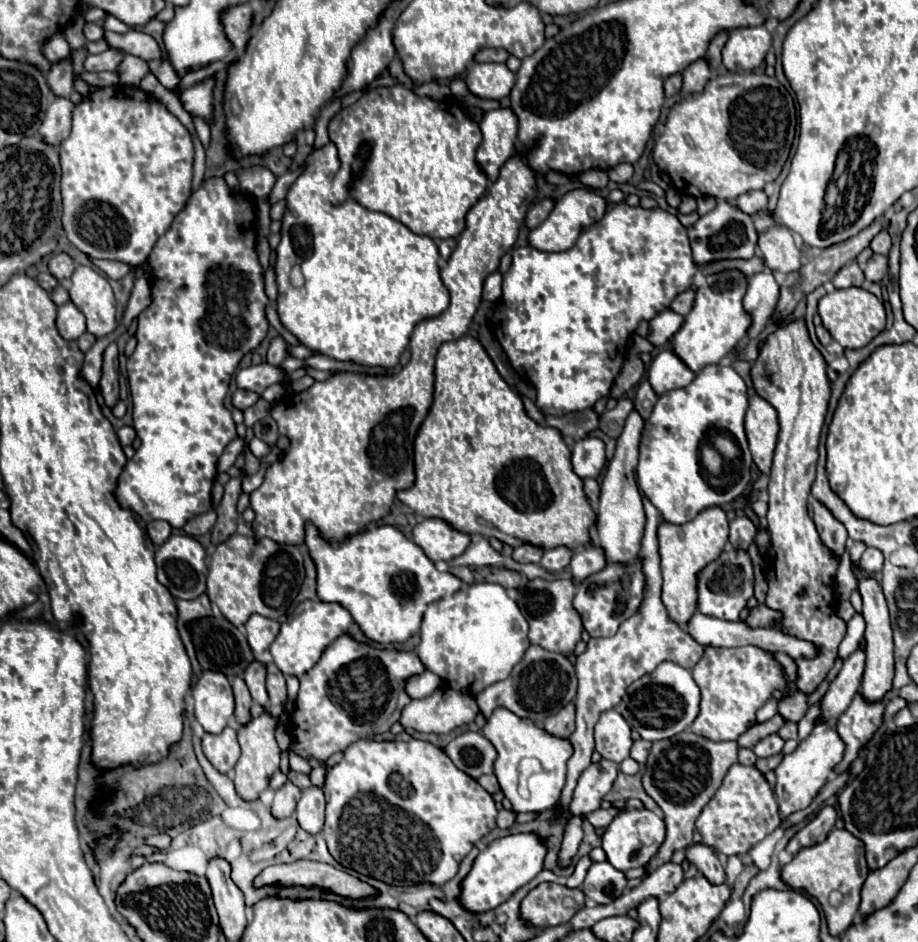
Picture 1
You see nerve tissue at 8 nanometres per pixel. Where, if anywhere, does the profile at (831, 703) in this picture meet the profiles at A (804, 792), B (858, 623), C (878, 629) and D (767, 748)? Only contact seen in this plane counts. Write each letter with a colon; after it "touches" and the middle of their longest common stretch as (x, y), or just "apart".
A: touches (826, 720)
B: touches (851, 653)
C: touches (863, 670)
D: apart

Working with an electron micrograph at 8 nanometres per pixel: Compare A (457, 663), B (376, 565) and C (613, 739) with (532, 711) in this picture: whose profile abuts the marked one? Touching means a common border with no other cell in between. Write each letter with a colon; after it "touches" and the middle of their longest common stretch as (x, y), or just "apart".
A: touches (507, 676)
B: apart
C: apart

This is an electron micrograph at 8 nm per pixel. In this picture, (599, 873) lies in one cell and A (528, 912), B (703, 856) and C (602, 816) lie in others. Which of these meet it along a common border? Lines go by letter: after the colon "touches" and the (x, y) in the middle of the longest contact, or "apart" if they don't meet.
A: touches (584, 894)
B: apart
C: apart

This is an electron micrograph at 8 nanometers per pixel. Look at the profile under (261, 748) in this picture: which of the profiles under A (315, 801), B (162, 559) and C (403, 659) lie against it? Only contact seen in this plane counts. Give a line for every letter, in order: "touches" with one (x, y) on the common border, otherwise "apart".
A: apart
B: apart
C: touches (288, 718)

